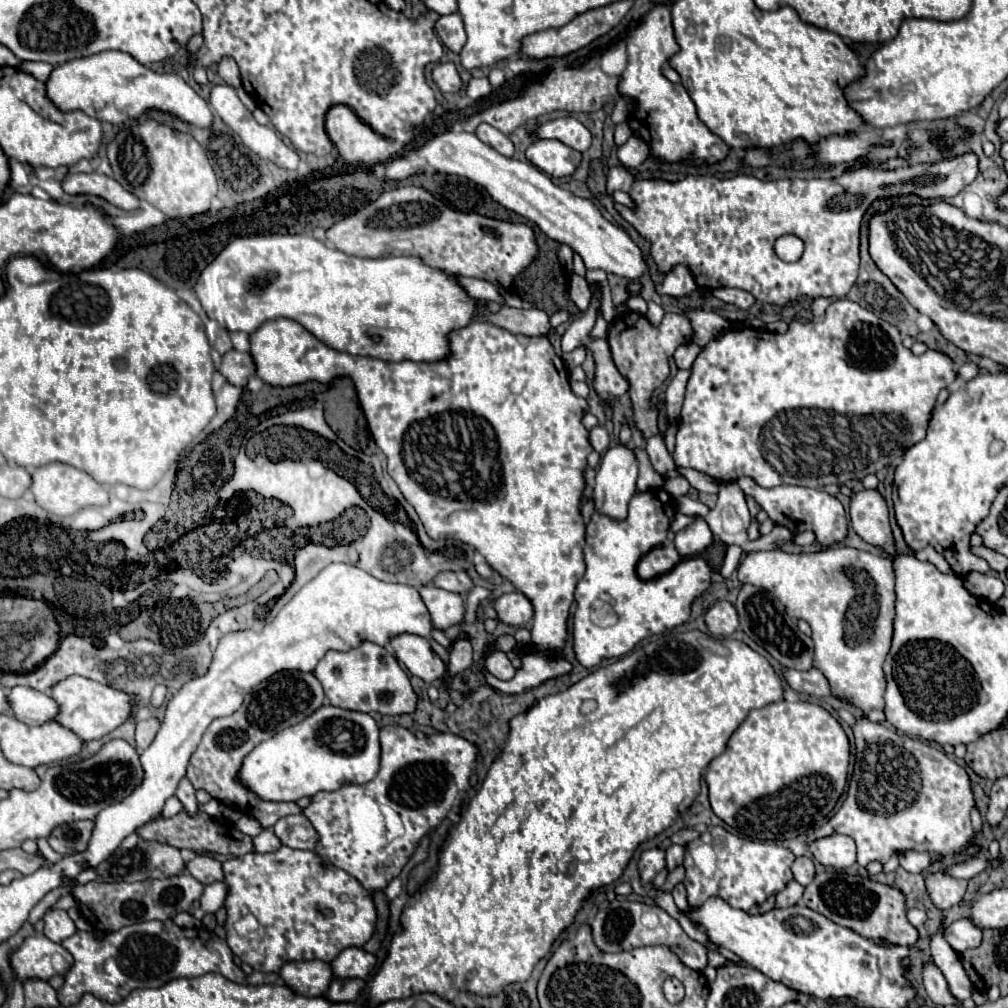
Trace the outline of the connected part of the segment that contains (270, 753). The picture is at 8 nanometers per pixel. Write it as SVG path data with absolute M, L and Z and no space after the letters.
M329 703L321 705L315 713L307 715L299 725L291 725L277 733L275 737L259 743L245 759L235 777L239 785L251 789L263 801L297 801L301 797L311 797L317 791L333 791L349 783L367 783L375 777L379 769L379 727L375 719L367 713L339 709Z

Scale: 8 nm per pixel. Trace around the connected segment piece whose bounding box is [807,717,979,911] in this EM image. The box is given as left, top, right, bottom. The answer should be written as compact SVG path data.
M857 717L853 735L857 761L849 779L847 799L813 837L808 837L808 844L833 833L849 835L857 843L857 863L863 867L871 861L885 863L893 853L907 853L907 849L937 853L939 861L923 871L923 879L931 901L947 911L963 899L967 881L949 877L943 869L967 863L979 853L979 847L969 845L975 839L971 809L977 805L969 773L929 743L897 735L867 717Z

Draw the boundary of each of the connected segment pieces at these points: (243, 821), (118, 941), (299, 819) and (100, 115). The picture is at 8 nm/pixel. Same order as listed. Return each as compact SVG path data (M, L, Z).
M243 815L243 817L237 821L237 829L239 829L241 833L249 835L249 837L255 837L255 835L261 833L263 827L259 825L257 819L253 819L253 817L249 817L249 815Z
M143 921L143 923L135 923L135 925L129 925L129 927L123 927L123 929L115 931L115 933L109 933L103 941L95 939L93 933L77 931L69 939L65 939L61 945L73 955L73 965L65 973L63 987L57 991L61 1005L75 1005L81 999L81 995L85 995L85 993L91 993L97 999L107 1001L107 1003L119 1003L133 989L159 987L159 985L165 985L171 979L199 977L203 973L223 973L223 977L227 977L229 981L235 981L235 983L243 983L245 981L245 973L233 963L233 953L231 953L231 949L227 947L227 943L223 939L215 937L213 933L209 933L205 929L177 927L173 921Z
M305 815L283 817L275 823L273 831L279 837L281 845L287 845L291 849L313 849L317 841L317 831Z
M103 51L99 55L73 59L59 65L47 81L47 95L63 111L81 109L83 113L107 123L123 123L127 117L137 119L145 111L157 109L201 129L213 127L209 103L199 97L179 75L155 73L121 51Z

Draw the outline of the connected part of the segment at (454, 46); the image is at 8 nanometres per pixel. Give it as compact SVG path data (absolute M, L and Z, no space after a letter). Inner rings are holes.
M457 13L439 17L439 21L435 23L435 31L437 31L439 39L445 43L445 47L449 47L453 53L461 53L463 45L467 43L463 19Z

